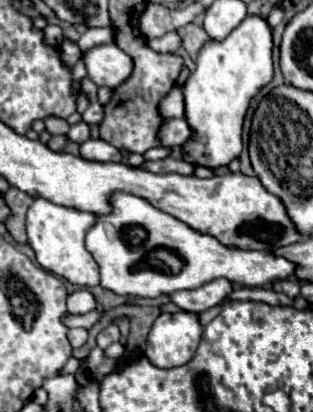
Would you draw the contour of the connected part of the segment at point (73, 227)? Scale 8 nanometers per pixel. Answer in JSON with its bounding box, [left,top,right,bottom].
[27,198,99,286]

